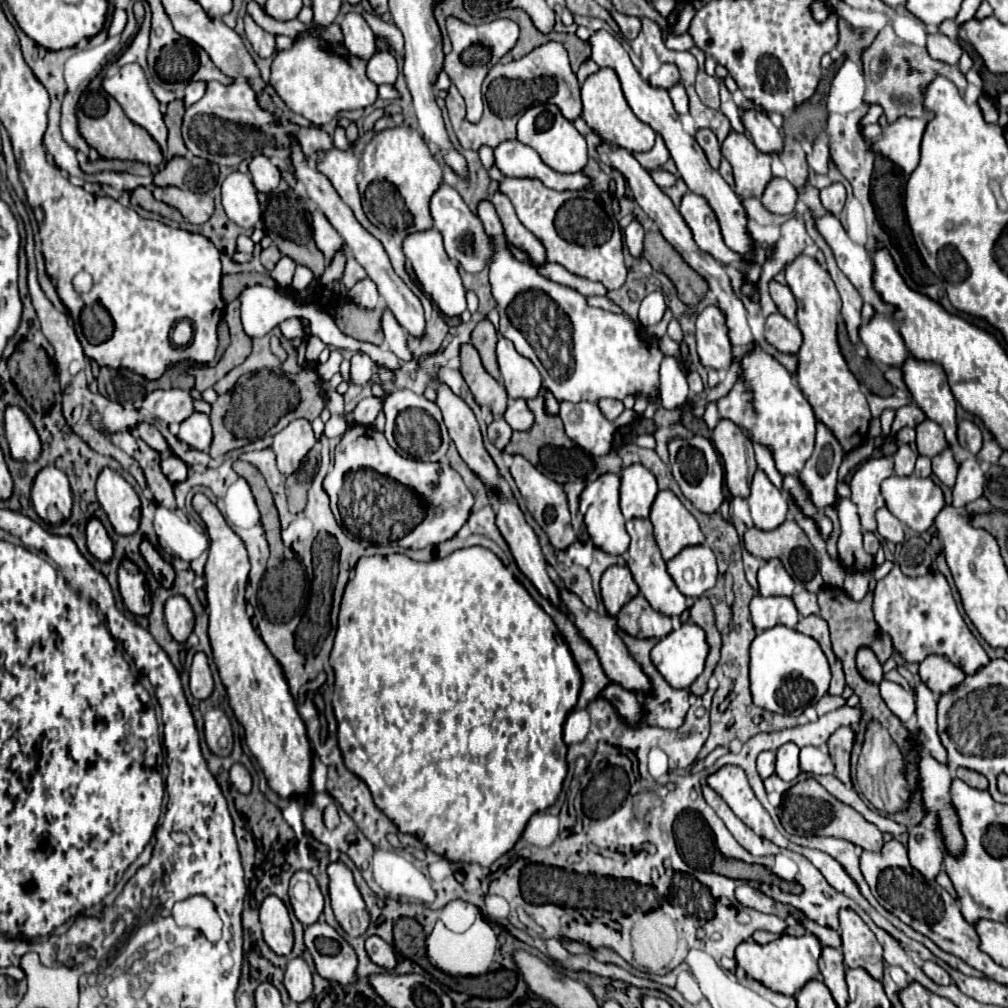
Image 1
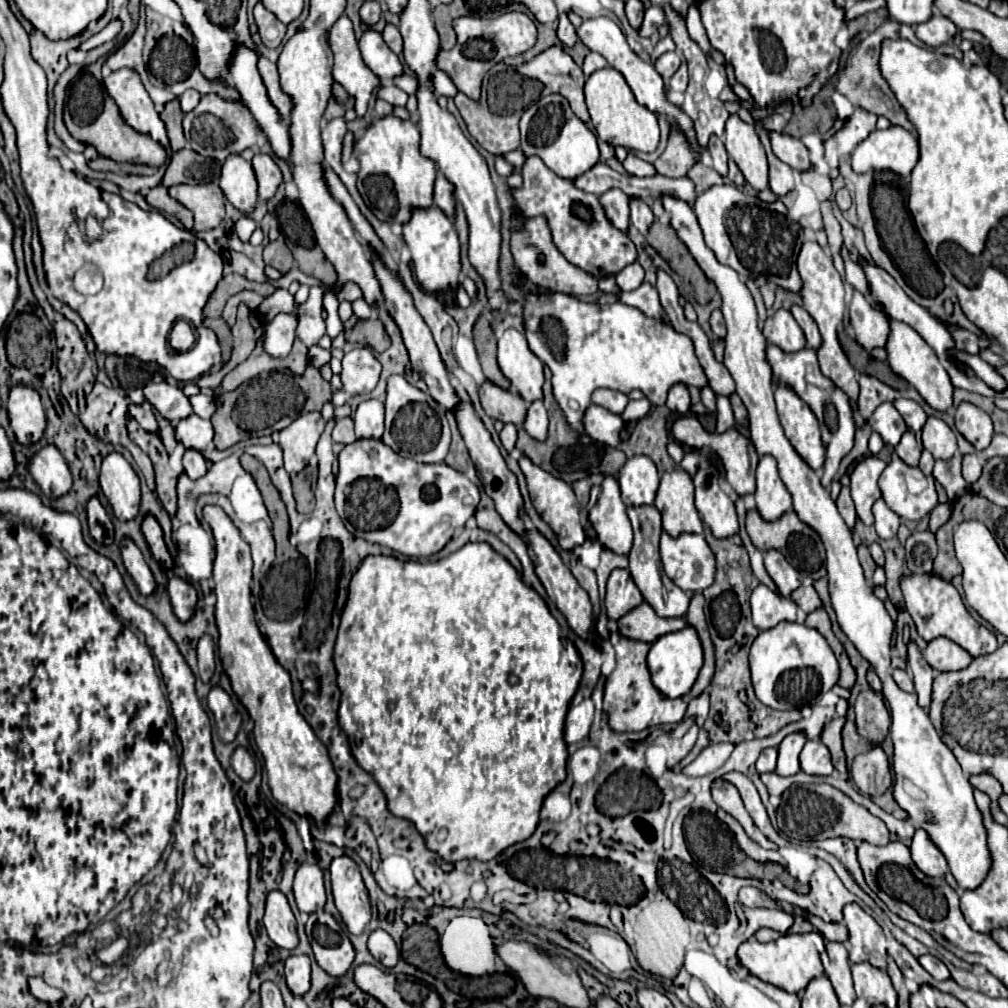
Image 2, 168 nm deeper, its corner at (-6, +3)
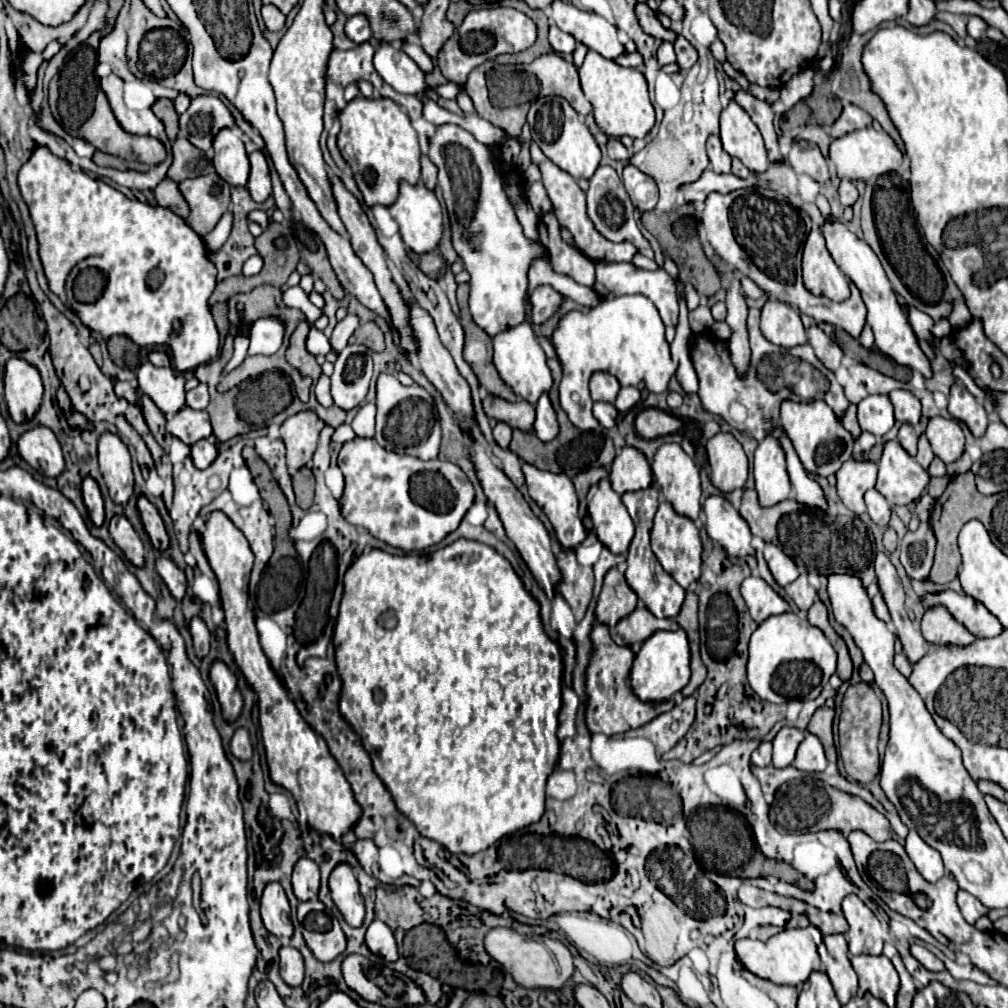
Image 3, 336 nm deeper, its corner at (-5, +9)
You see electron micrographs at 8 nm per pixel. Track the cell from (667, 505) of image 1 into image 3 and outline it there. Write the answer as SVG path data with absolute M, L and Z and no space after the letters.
M663 444L657 450L655 460L651 462L651 468L653 468L653 476L655 476L655 486L659 488L661 496L673 506L673 510L681 516L697 520L699 512L701 512L699 470L697 470L695 462L683 452L683 448L679 444Z

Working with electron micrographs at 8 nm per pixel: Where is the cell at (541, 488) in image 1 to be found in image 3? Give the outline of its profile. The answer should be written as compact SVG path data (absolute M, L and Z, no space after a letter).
M523 462L523 474L527 480L529 496L541 506L541 510L547 514L549 522L553 524L555 536L563 548L575 548L585 540L585 528L581 524L581 518L577 514L577 494L573 488L573 482L565 474L553 474L553 472L543 472L527 462Z

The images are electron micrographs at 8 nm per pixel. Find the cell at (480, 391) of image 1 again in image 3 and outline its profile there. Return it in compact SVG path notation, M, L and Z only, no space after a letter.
M487 394L483 400L483 410L489 418L497 418L501 422L507 422L511 428L519 428L519 430L531 430L535 420L535 408L525 400L507 402L507 400L499 400L499 396Z

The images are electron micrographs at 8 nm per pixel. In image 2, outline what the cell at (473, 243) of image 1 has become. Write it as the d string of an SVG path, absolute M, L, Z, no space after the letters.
M436 174L434 182L434 204L450 218L454 220L454 200L452 200L452 186L448 186L448 180L444 174Z

